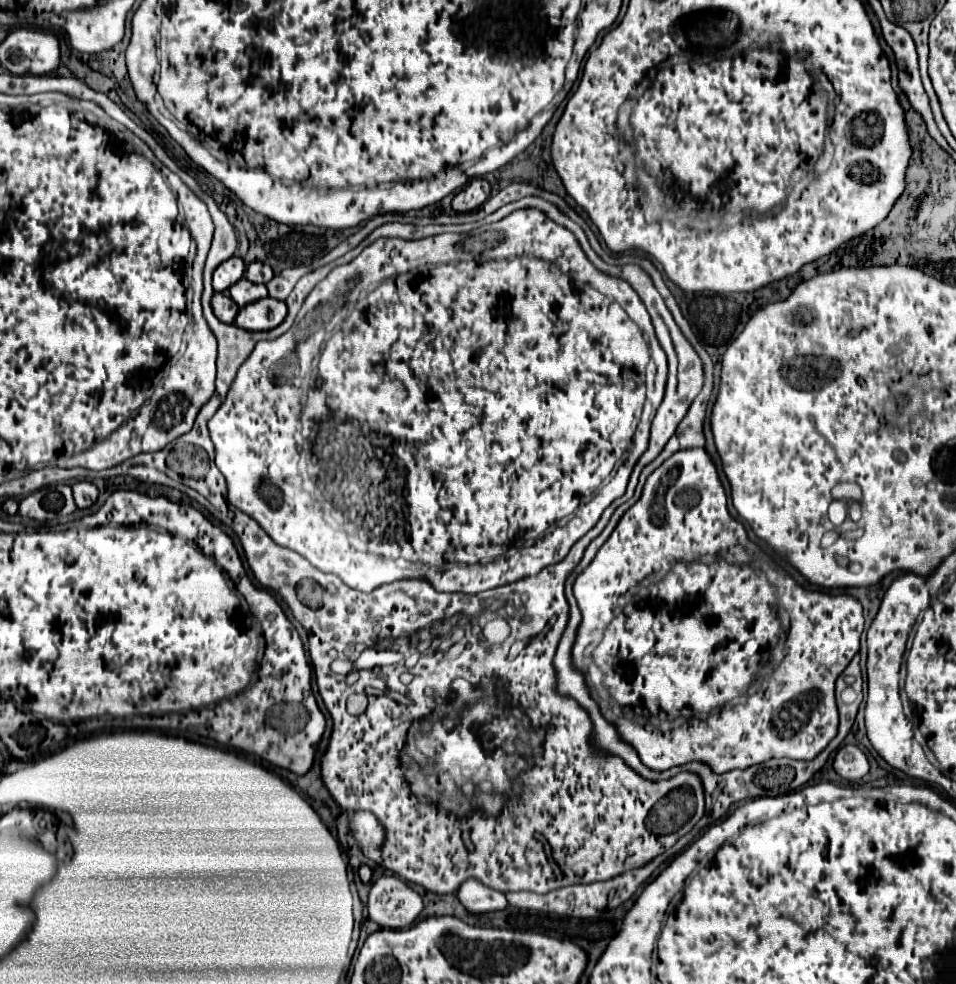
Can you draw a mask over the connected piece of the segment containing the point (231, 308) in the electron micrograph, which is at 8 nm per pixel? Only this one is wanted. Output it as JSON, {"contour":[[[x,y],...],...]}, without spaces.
{"contour":[[[216,293],[212,297],[212,309],[214,315],[222,321],[222,323],[234,323],[240,307],[226,295],[226,293]]]}

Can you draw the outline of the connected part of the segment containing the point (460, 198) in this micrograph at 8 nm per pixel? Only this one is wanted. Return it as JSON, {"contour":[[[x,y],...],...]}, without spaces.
{"contour":[[[472,179],[454,199],[452,207],[458,213],[468,213],[478,209],[490,195],[490,183],[486,179]]]}

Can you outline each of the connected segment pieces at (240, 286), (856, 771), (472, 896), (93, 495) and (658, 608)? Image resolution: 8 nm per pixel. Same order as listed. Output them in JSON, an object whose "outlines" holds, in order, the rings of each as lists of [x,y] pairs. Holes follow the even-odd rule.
{"outlines":[[[[240,279],[234,287],[230,287],[230,297],[240,307],[244,307],[244,305],[248,305],[252,301],[258,301],[258,299],[268,297],[268,289],[266,289],[266,285],[254,285],[248,279]]],[[[844,745],[834,757],[834,769],[848,781],[860,781],[868,773],[868,759],[856,745]]],[[[468,879],[466,883],[460,885],[458,899],[470,913],[476,913],[476,915],[504,911],[508,907],[508,899],[504,893],[484,887],[476,879]]],[[[88,481],[72,483],[72,491],[74,491],[74,501],[78,509],[86,509],[98,499],[98,489]]],[[[684,449],[684,451],[678,451],[678,453],[674,453],[674,455],[672,455],[672,457],[668,457],[668,459],[666,459],[666,461],[664,461],[664,463],[662,463],[662,465],[660,465],[660,467],[658,467],[658,469],[656,469],[656,471],[654,471],[654,473],[652,473],[652,475],[650,475],[650,477],[648,477],[648,479],[646,479],[646,485],[644,485],[644,491],[642,491],[642,497],[640,497],[640,499],[638,499],[638,501],[636,501],[636,503],[634,503],[634,505],[632,505],[632,507],[630,507],[630,509],[628,509],[628,511],[626,511],[626,513],[624,513],[624,515],[622,515],[622,519],[620,519],[620,521],[618,521],[618,525],[616,525],[616,529],[614,529],[614,531],[612,531],[612,535],[610,535],[610,537],[608,537],[608,541],[606,541],[606,543],[604,543],[604,545],[602,545],[602,547],[600,547],[600,551],[598,551],[598,553],[596,553],[596,557],[594,557],[594,561],[592,561],[592,563],[590,563],[590,565],[588,565],[588,567],[586,567],[586,569],[584,569],[584,571],[582,571],[582,573],[580,573],[580,575],[578,575],[578,579],[576,579],[576,583],[574,583],[574,595],[576,595],[576,601],[578,601],[578,607],[580,607],[580,611],[582,611],[582,623],[580,623],[580,627],[578,627],[578,635],[576,635],[576,643],[574,643],[574,649],[572,649],[572,659],[574,659],[574,663],[576,663],[576,668],[577,668],[577,669],[578,669],[578,670],[580,670],[580,671],[582,671],[582,672],[584,672],[584,674],[585,674],[585,677],[586,677],[586,682],[587,682],[587,683],[588,683],[588,686],[589,686],[589,688],[590,688],[590,692],[591,692],[591,695],[592,695],[592,697],[593,697],[593,699],[594,699],[594,700],[595,700],[595,701],[596,701],[596,702],[597,702],[597,703],[598,703],[598,704],[599,704],[599,705],[600,705],[600,711],[601,711],[601,713],[602,713],[602,715],[604,715],[604,718],[605,718],[605,719],[606,719],[606,720],[607,720],[607,721],[610,721],[610,722],[611,722],[611,723],[614,723],[614,724],[615,724],[615,725],[616,725],[616,727],[618,727],[618,731],[620,731],[620,737],[622,737],[622,739],[626,739],[626,741],[628,741],[628,743],[632,743],[632,745],[634,745],[634,747],[636,747],[636,751],[638,751],[638,755],[640,755],[640,759],[642,759],[642,763],[644,763],[644,765],[648,765],[648,767],[650,767],[650,769],[654,769],[654,771],[664,771],[664,769],[670,769],[670,767],[674,767],[674,765],[684,765],[684,763],[688,763],[688,761],[696,761],[696,759],[700,759],[700,761],[704,761],[704,763],[708,763],[708,765],[710,765],[710,767],[712,767],[712,769],[714,769],[714,771],[716,771],[716,773],[726,773],[726,771],[732,771],[732,769],[746,769],[746,767],[750,767],[750,765],[756,765],[756,763],[762,763],[762,761],[768,761],[768,759],[772,759],[772,757],[792,757],[792,759],[814,759],[814,757],[816,757],[816,755],[818,755],[818,753],[820,753],[820,751],[822,751],[822,749],[824,749],[824,747],[826,747],[826,745],[828,745],[828,743],[830,743],[830,741],[832,741],[832,739],[834,739],[834,735],[836,735],[836,729],[838,729],[838,709],[836,709],[836,701],[834,701],[834,683],[836,683],[836,677],[838,677],[838,675],[840,675],[840,673],[842,673],[842,671],[844,671],[844,669],[846,669],[846,667],[848,667],[848,663],[850,663],[850,659],[852,659],[852,657],[854,657],[854,655],[856,655],[856,653],[858,653],[858,649],[860,649],[860,635],[862,635],[862,629],[864,629],[864,617],[862,617],[862,605],[860,605],[860,603],[858,603],[858,601],[856,601],[856,599],[852,599],[852,597],[850,597],[850,595],[824,595],[824,592],[823,592],[823,591],[820,591],[820,590],[806,590],[806,589],[804,589],[804,588],[803,588],[803,587],[802,587],[802,586],[800,586],[800,585],[799,585],[799,584],[798,584],[798,583],[797,583],[797,582],[796,582],[796,581],[795,581],[795,580],[794,580],[794,579],[793,579],[793,578],[792,578],[792,577],[791,577],[791,576],[789,576],[789,575],[788,575],[788,574],[785,574],[785,576],[784,576],[784,580],[782,580],[782,582],[781,582],[781,583],[780,583],[780,585],[779,585],[779,587],[778,587],[778,589],[776,589],[776,587],[774,587],[774,585],[770,585],[770,583],[768,583],[768,579],[766,579],[766,575],[764,575],[764,571],[760,571],[760,569],[754,569],[754,567],[757,567],[757,568],[758,568],[758,567],[763,567],[763,566],[764,566],[764,564],[765,564],[765,561],[764,561],[764,560],[763,560],[763,559],[762,559],[762,558],[761,558],[761,556],[760,556],[760,555],[759,555],[759,554],[758,554],[758,553],[757,553],[757,552],[756,552],[756,551],[754,551],[754,549],[753,549],[753,544],[752,544],[752,543],[751,543],[751,542],[750,542],[750,541],[749,541],[749,540],[748,540],[748,537],[747,537],[747,535],[746,535],[746,529],[744,529],[744,525],[742,525],[742,523],[738,523],[738,521],[736,521],[736,519],[732,519],[732,517],[730,517],[730,513],[728,513],[728,509],[726,509],[726,493],[724,493],[724,489],[722,489],[722,485],[720,485],[720,479],[718,479],[718,473],[716,473],[716,467],[714,467],[714,463],[712,463],[712,459],[710,459],[710,457],[708,457],[708,453],[706,453],[706,451],[704,451],[704,449]],[[738,547],[744,547],[744,551],[746,551],[746,557],[744,557],[744,561],[746,561],[746,565],[738,565],[738,563],[734,563],[734,561],[738,561],[738,559],[736,559],[736,555],[738,555]],[[682,555],[688,555],[688,559],[690,559],[690,563],[686,563],[686,561],[676,561],[676,559],[682,559]],[[658,573],[666,573],[666,577],[664,577],[664,579],[662,579],[662,581],[660,581],[660,583],[656,583],[656,585],[652,585],[652,587],[648,587],[648,591],[650,591],[650,597],[652,597],[652,601],[654,601],[654,605],[652,605],[652,603],[646,603],[646,601],[644,601],[644,599],[630,599],[630,593],[632,593],[632,591],[636,591],[636,589],[638,589],[638,587],[640,587],[640,585],[642,585],[642,581],[644,581],[644,579],[648,579],[648,577],[654,577],[654,575],[658,575]],[[618,599],[622,599],[622,607],[620,607],[620,611],[624,611],[624,615],[626,615],[626,619],[624,619],[624,621],[622,621],[622,619],[616,619],[616,613],[614,613],[614,609],[616,609],[616,603],[618,603]],[[772,603],[776,603],[776,605],[780,605],[780,607],[782,607],[782,609],[786,609],[786,613],[788,613],[788,619],[790,619],[790,629],[788,629],[788,635],[786,635],[786,643],[788,643],[788,647],[786,647],[786,649],[788,649],[788,653],[786,653],[786,657],[784,657],[784,659],[782,659],[782,663],[780,663],[780,665],[778,665],[778,669],[776,669],[776,671],[774,671],[774,673],[772,673],[772,675],[770,675],[770,676],[769,676],[769,679],[762,679],[762,683],[761,683],[761,685],[760,685],[760,689],[758,689],[758,693],[756,693],[756,695],[754,695],[754,697],[748,697],[748,701],[746,701],[746,705],[744,705],[744,707],[738,707],[738,705],[732,705],[732,703],[730,703],[730,701],[732,701],[732,699],[734,699],[734,697],[738,697],[738,695],[740,695],[740,693],[744,693],[744,691],[746,691],[746,689],[748,689],[748,685],[750,685],[750,677],[752,677],[752,675],[754,675],[754,673],[756,673],[756,671],[758,671],[758,663],[760,663],[760,659],[762,659],[762,653],[764,653],[764,651],[766,651],[766,647],[768,647],[768,645],[774,645],[774,643],[776,643],[776,633],[778,633],[778,631],[780,631],[780,623],[778,623],[778,619],[776,619],[776,615],[774,615],[774,611],[772,611],[772,609],[770,609],[770,605],[772,605]],[[592,651],[594,651],[594,659],[596,659],[596,665],[600,665],[600,669],[602,669],[602,671],[606,671],[606,673],[608,673],[608,677],[606,677],[606,687],[610,687],[610,695],[612,695],[612,699],[614,699],[614,701],[618,701],[618,703],[622,703],[622,705],[630,705],[630,707],[634,707],[634,705],[642,705],[642,707],[644,707],[644,709],[646,709],[646,711],[650,711],[650,713],[662,713],[662,715],[666,715],[666,717],[668,717],[668,719],[670,719],[670,721],[674,721],[674,719],[676,719],[676,717],[684,717],[684,719],[686,719],[686,721],[682,721],[682,725],[680,725],[680,727],[674,727],[674,729],[670,729],[670,731],[666,731],[666,733],[660,733],[660,731],[658,731],[658,729],[656,729],[656,727],[654,727],[654,725],[649,725],[649,724],[647,724],[647,725],[642,725],[642,723],[638,723],[638,721],[636,721],[636,719],[634,719],[634,718],[627,718],[627,717],[625,717],[625,716],[624,716],[624,715],[621,715],[621,716],[616,716],[616,703],[614,703],[614,702],[613,702],[613,701],[612,701],[612,700],[611,700],[611,699],[610,699],[610,697],[609,697],[609,693],[608,693],[608,689],[607,689],[607,688],[605,688],[605,687],[603,687],[603,686],[602,686],[602,682],[603,682],[603,678],[604,678],[604,673],[603,673],[603,672],[602,672],[602,671],[601,671],[601,670],[600,670],[600,669],[599,669],[599,668],[598,668],[598,667],[596,667],[596,665],[594,665],[594,664],[593,664],[593,661],[592,661],[592,657],[591,657],[591,653],[592,653]]]]}

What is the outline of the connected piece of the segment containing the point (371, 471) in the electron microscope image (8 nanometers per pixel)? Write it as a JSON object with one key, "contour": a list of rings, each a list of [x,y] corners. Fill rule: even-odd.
{"contour":[[[520,209],[520,211],[514,211],[514,213],[510,213],[510,215],[508,215],[508,217],[506,217],[506,219],[502,219],[502,221],[498,221],[498,223],[492,223],[492,225],[484,225],[484,227],[480,227],[480,229],[474,229],[474,231],[472,231],[472,233],[466,233],[466,235],[454,235],[454,233],[444,233],[444,235],[434,235],[434,237],[424,237],[424,239],[418,239],[418,241],[404,241],[404,239],[396,239],[396,237],[384,237],[384,239],[378,239],[378,241],[374,241],[374,243],[372,243],[372,245],[370,245],[370,247],[366,247],[366,249],[364,249],[364,251],[362,251],[362,253],[360,253],[360,255],[358,255],[358,257],[356,257],[356,259],[354,259],[354,261],[352,261],[352,263],[348,263],[348,265],[342,265],[342,267],[340,267],[340,269],[333,269],[333,270],[332,270],[332,271],[331,271],[331,272],[330,272],[330,273],[329,273],[329,274],[328,274],[328,276],[327,276],[327,277],[326,277],[326,278],[325,278],[325,279],[324,279],[324,280],[322,280],[322,282],[320,282],[320,283],[318,283],[318,285],[316,285],[316,287],[315,287],[315,288],[314,288],[314,291],[311,291],[311,293],[310,293],[310,294],[309,294],[309,295],[308,295],[308,297],[307,297],[307,298],[306,298],[306,299],[305,299],[305,301],[304,301],[304,303],[303,303],[303,305],[302,305],[302,311],[300,311],[300,315],[298,315],[298,317],[296,317],[296,325],[294,325],[294,327],[292,327],[292,329],[289,329],[289,330],[290,330],[290,331],[288,331],[288,333],[284,333],[284,335],[280,335],[280,337],[278,337],[278,339],[272,339],[272,341],[258,341],[258,343],[256,343],[256,347],[254,347],[254,351],[252,351],[252,353],[250,353],[250,357],[248,357],[248,359],[246,359],[246,361],[244,361],[244,363],[242,363],[242,365],[240,365],[240,369],[238,369],[238,375],[236,375],[236,379],[234,379],[234,383],[232,383],[232,387],[230,387],[230,391],[228,391],[228,395],[226,395],[226,399],[224,399],[224,403],[222,403],[222,405],[220,405],[220,409],[218,409],[218,411],[216,411],[216,413],[214,413],[214,417],[212,417],[212,419],[210,419],[210,421],[208,421],[208,429],[210,429],[210,437],[212,437],[212,443],[214,443],[214,447],[216,447],[216,465],[218,465],[218,469],[220,469],[220,473],[222,473],[222,475],[224,475],[224,477],[226,477],[226,483],[228,483],[228,501],[230,501],[230,503],[232,503],[232,505],[234,505],[234,507],[238,507],[238,509],[240,509],[240,511],[244,511],[244,513],[246,513],[246,515],[250,515],[250,517],[252,517],[252,519],[254,519],[254,521],[256,521],[256,523],[258,523],[258,525],[260,525],[260,527],[262,527],[262,529],[264,529],[264,531],[266,531],[266,533],[268,533],[268,535],[270,535],[270,537],[272,537],[272,539],[274,539],[274,543],[278,543],[278,545],[282,545],[282,547],[288,547],[288,549],[292,549],[292,551],[296,551],[296,553],[300,553],[300,555],[302,555],[302,557],[306,557],[306,559],[308,559],[308,561],[310,561],[310,563],[312,563],[312,565],[314,565],[314,567],[316,567],[316,569],[320,569],[320,571],[324,571],[324,573],[334,573],[334,575],[338,575],[338,577],[340,577],[340,579],[342,579],[342,581],[344,581],[344,583],[346,583],[346,585],[350,585],[350,587],[352,587],[352,589],[358,589],[358,591],[366,591],[366,593],[368,593],[368,591],[372,591],[372,589],[376,589],[376,587],[378,587],[378,585],[384,585],[384,583],[392,583],[392,581],[396,581],[396,579],[406,579],[406,577],[424,577],[424,579],[428,579],[428,581],[430,581],[430,583],[432,583],[432,585],[434,585],[434,589],[436,589],[436,591],[444,591],[444,593],[448,593],[448,591],[462,591],[462,593],[480,593],[480,591],[488,591],[488,589],[494,589],[494,587],[500,587],[500,585],[504,585],[504,583],[510,583],[510,581],[518,581],[518,579],[522,579],[522,577],[526,577],[526,575],[536,575],[536,573],[538,573],[538,571],[542,571],[542,569],[544,569],[544,567],[548,567],[548,565],[554,565],[554,563],[558,563],[558,561],[562,561],[562,559],[564,559],[564,557],[566,557],[566,555],[568,555],[568,551],[570,551],[570,547],[572,547],[572,545],[574,545],[574,543],[576,543],[576,541],[578,541],[578,539],[580,539],[580,537],[582,537],[582,535],[586,535],[586,533],[588,533],[588,531],[590,531],[590,529],[592,529],[592,527],[594,527],[594,525],[596,525],[596,523],[598,523],[598,519],[600,519],[600,515],[602,515],[602,511],[604,511],[604,509],[606,509],[606,507],[608,507],[608,505],[610,505],[610,503],[612,503],[612,501],[614,501],[614,499],[618,499],[618,497],[622,497],[622,495],[624,495],[624,491],[626,491],[626,483],[628,483],[628,479],[630,479],[630,473],[632,473],[632,469],[634,469],[634,465],[636,465],[636,461],[638,461],[638,457],[640,457],[640,455],[642,455],[642,453],[644,453],[644,451],[646,451],[646,447],[648,447],[648,429],[650,429],[650,421],[652,421],[652,417],[654,417],[654,411],[656,411],[656,410],[657,410],[657,408],[658,408],[658,407],[659,407],[659,405],[660,405],[660,403],[661,403],[661,402],[662,402],[662,399],[663,399],[663,397],[664,397],[664,392],[665,392],[665,386],[666,386],[666,380],[667,380],[667,374],[668,374],[668,363],[667,363],[667,357],[666,357],[666,355],[664,355],[664,351],[662,351],[662,349],[660,349],[660,345],[658,345],[658,339],[656,339],[656,335],[654,335],[654,327],[652,327],[652,323],[650,323],[650,317],[648,317],[648,313],[646,313],[646,309],[644,309],[644,305],[642,305],[642,301],[640,301],[640,297],[638,297],[638,295],[636,295],[636,291],[634,291],[634,289],[632,289],[632,287],[630,287],[630,285],[628,285],[628,283],[626,283],[626,281],[622,281],[622,279],[616,279],[616,277],[608,277],[608,275],[604,275],[604,273],[600,273],[600,271],[596,271],[596,269],[594,269],[594,265],[592,265],[592,263],[590,263],[590,261],[588,261],[588,259],[586,259],[586,255],[584,255],[584,251],[582,251],[582,249],[580,249],[580,245],[578,245],[578,241],[576,241],[576,237],[574,237],[574,235],[572,235],[572,233],[570,233],[570,231],[568,231],[568,229],[564,229],[564,227],[560,227],[560,225],[556,225],[556,223],[554,223],[554,221],[550,221],[550,219],[548,219],[548,217],[546,217],[546,215],[544,215],[544,213],[542,213],[542,211],[538,211],[538,209]],[[346,283],[354,283],[354,287],[352,287],[352,291],[354,291],[354,289],[356,289],[356,295],[358,295],[358,297],[360,297],[360,299],[356,299],[356,295],[352,295],[352,305],[348,305],[348,307],[346,307],[346,303],[344,303],[344,306],[343,306],[343,307],[340,307],[340,309],[336,309],[336,305],[334,305],[334,303],[330,303],[330,301],[332,301],[332,299],[336,299],[336,297],[338,297],[338,291],[340,291],[340,289],[344,289],[344,287],[346,287]],[[374,283],[378,283],[378,287],[376,287],[376,289],[374,289],[374,291],[370,291],[370,293],[368,293],[368,291],[366,291],[366,289],[368,289],[368,287],[370,287],[370,285],[374,285]],[[322,341],[326,341],[326,343],[324,343],[324,351],[322,351],[322,355],[320,355],[320,361],[318,361],[318,379],[316,379],[316,387],[318,387],[318,391],[320,391],[320,393],[322,393],[322,397],[324,397],[324,399],[326,399],[326,407],[328,407],[328,411],[326,411],[326,415],[324,415],[324,419],[322,419],[322,421],[318,421],[318,423],[314,423],[314,427],[312,427],[312,431],[310,431],[310,435],[308,435],[308,437],[310,437],[310,447],[309,447],[309,445],[307,445],[307,443],[306,443],[306,441],[305,441],[305,439],[304,439],[304,437],[303,437],[303,436],[302,436],[302,434],[301,434],[301,429],[300,429],[300,413],[302,413],[302,401],[301,401],[301,399],[300,399],[300,395],[302,395],[302,379],[304,379],[304,377],[308,377],[308,375],[310,375],[310,365],[312,365],[312,359],[314,359],[314,357],[316,357],[316,355],[318,355],[318,353],[320,353],[320,347],[322,347]],[[650,357],[652,357],[652,359],[654,359],[654,363],[656,363],[656,375],[654,375],[654,395],[650,395],[650,397],[646,397],[646,387],[644,387],[644,369],[646,369],[646,363],[648,363],[648,359],[650,359]]]}

